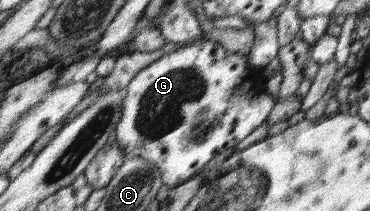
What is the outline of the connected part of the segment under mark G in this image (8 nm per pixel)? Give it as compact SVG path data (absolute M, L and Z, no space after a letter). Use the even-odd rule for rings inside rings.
M209 40L175 49L147 66L129 82L123 92L123 116L116 127L117 141L101 148L95 160L84 170L89 186L100 189L109 184L126 156L138 156L155 164L160 170L162 184L170 188L195 176L211 158L239 144L270 115L275 100L265 89L263 69L249 68L248 56L229 54L219 43Z

